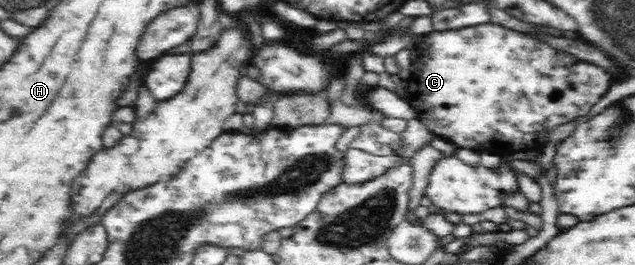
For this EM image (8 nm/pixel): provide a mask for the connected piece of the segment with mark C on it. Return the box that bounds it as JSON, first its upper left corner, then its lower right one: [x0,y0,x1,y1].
[406,25,613,150]

